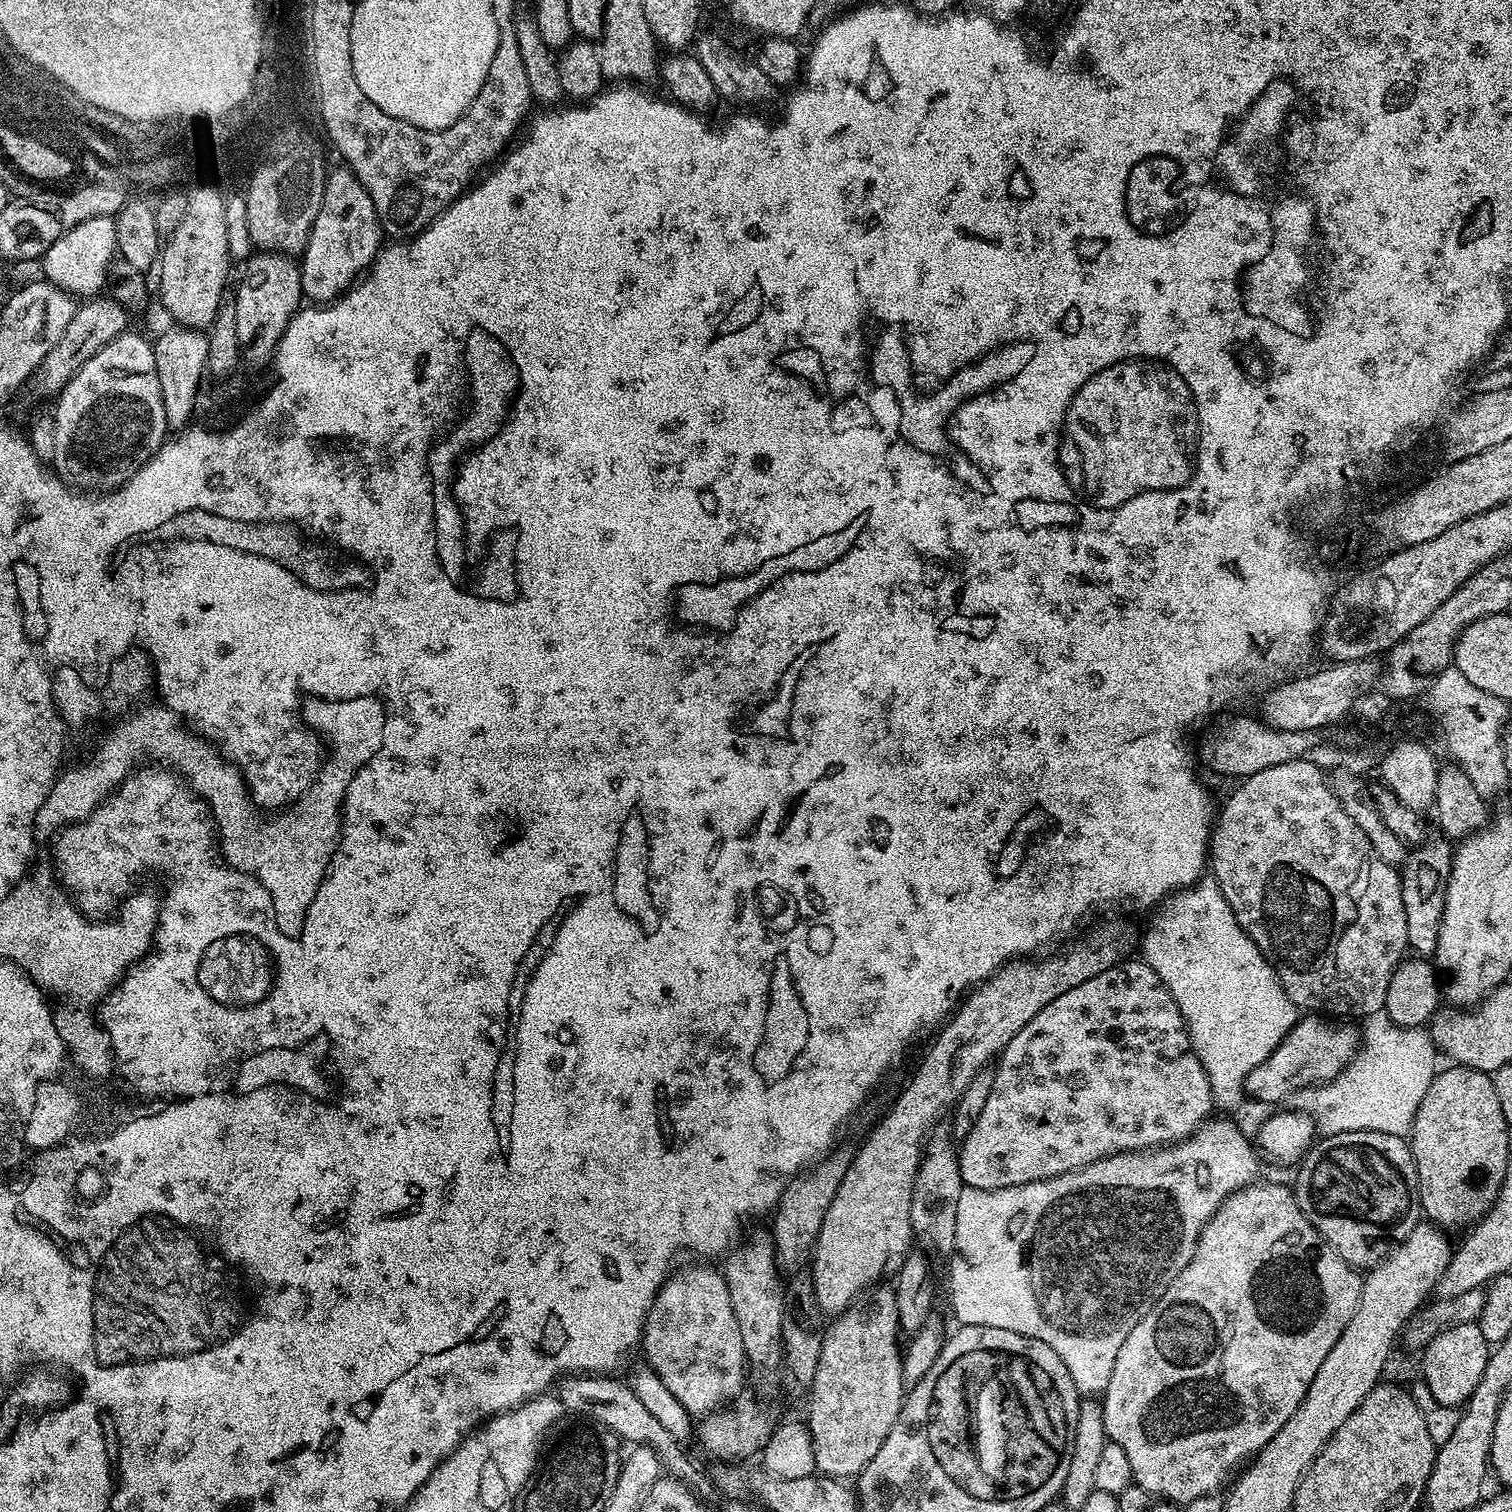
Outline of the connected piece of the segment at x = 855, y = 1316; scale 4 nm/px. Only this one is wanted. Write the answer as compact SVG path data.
M873 1287L867 1293L869 1296L864 1308L857 1307L855 1310L840 1313L823 1333L817 1373L814 1374L813 1384L808 1391L810 1404L806 1418L806 1425L812 1435L815 1469L821 1475L835 1476L843 1480L859 1475L875 1454L878 1454L882 1442L903 1408L906 1385L902 1348L901 1345L900 1348L896 1345L896 1336L901 1335L896 1313L896 1294L891 1287L884 1287Z

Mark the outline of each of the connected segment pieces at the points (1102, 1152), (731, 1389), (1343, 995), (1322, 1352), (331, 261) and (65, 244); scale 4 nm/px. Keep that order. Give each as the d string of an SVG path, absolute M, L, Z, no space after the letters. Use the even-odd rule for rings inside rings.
M1143 959L1126 960L1113 964L1102 974L1094 974L1094 978L1082 982L1082 986L1074 986L1074 990L1066 990L1066 994L1054 998L1054 1002L1042 1006L1042 1010L1034 1014L1034 1018L1030 1018L1030 1022L1026 1022L1026 1026L1022 1026L1018 1034L1014 1034L1014 1038L1008 1043L1006 1055L996 1068L990 1098L987 1099L982 1114L974 1122L973 1129L958 1148L960 1177L967 1187L978 1190L1002 1190L1006 1186L1022 1186L1026 1182L1049 1180L1085 1168L1088 1164L1105 1160L1107 1156L1116 1156L1120 1152L1142 1152L1176 1144L1180 1140L1187 1140L1213 1115L1214 1101L1210 1090L1210 1078L1206 1078L1206 1070L1202 1070L1202 1062L1198 1062L1194 1054L1188 1037L1188 1025L1184 1023L1178 1010L1178 1002L1174 1002L1162 978L1158 978L1158 974L1154 974L1154 970L1149 964L1144 963Z
M688 1266L680 1271L677 1269L665 1280L644 1320L642 1352L643 1348L652 1371L658 1373L670 1394L674 1394L674 1398L678 1398L678 1402L682 1402L684 1409L693 1417L703 1418L735 1401L741 1395L740 1387L744 1380L746 1384L747 1360L738 1318L734 1315L729 1286L723 1273L710 1266Z
M1301 758L1282 762L1282 766L1270 766L1266 770L1258 770L1243 777L1237 783L1240 785L1229 794L1228 801L1219 809L1218 819L1211 831L1210 872L1216 885L1222 890L1230 910L1234 910L1234 918L1238 918L1242 930L1254 941L1258 950L1264 953L1269 964L1276 969L1276 975L1284 985L1284 992L1295 1002L1297 1009L1307 1010L1312 1014L1327 1014L1332 1018L1354 1018L1350 1016L1367 1018L1383 1009L1391 975L1409 951L1400 873L1393 865L1382 862L1372 853L1366 834L1362 834L1354 818L1350 818L1350 814L1342 810L1342 802L1338 802L1338 798L1332 793L1329 777L1323 774L1322 768L1311 759Z
M1257 1182L1248 1184L1244 1188L1239 1188L1237 1192L1226 1197L1220 1209L1209 1218L1206 1226L1202 1230L1202 1234L1198 1238L1198 1246L1194 1250L1194 1258L1190 1258L1186 1270L1182 1270L1182 1274L1178 1274L1178 1278L1174 1278L1174 1282L1170 1282L1166 1294L1162 1294L1162 1298L1158 1298L1158 1302L1146 1314L1146 1318L1142 1318L1142 1322L1138 1322L1138 1326L1134 1326L1134 1330L1130 1330L1130 1335L1126 1338L1126 1342L1122 1342L1122 1350L1118 1350L1118 1358L1114 1358L1114 1370L1110 1370L1110 1382L1102 1393L1104 1429L1111 1443L1122 1446L1122 1450L1126 1450L1126 1456L1130 1458L1130 1470L1132 1471L1133 1481L1138 1486L1142 1486L1142 1490L1146 1490L1149 1497L1159 1498L1161 1501L1171 1502L1177 1506L1185 1506L1194 1502L1195 1499L1219 1493L1219 1488L1227 1482L1228 1475L1235 1470L1236 1464L1242 1463L1244 1459L1247 1461L1249 1458L1255 1457L1256 1453L1266 1446L1266 1442L1270 1442L1270 1438L1274 1438L1274 1434L1278 1434L1278 1430L1282 1430L1282 1426L1286 1426L1286 1422L1290 1422L1294 1410L1298 1410L1302 1398L1306 1398L1306 1390L1310 1386L1310 1382L1314 1382L1314 1374L1318 1374L1318 1366L1322 1366L1322 1361L1326 1359L1326 1354L1330 1354L1330 1349L1334 1347L1334 1342L1338 1342L1338 1337L1341 1336L1342 1330L1346 1330L1350 1318L1354 1318L1356 1307L1360 1304L1361 1283L1361 1273L1357 1271L1357 1269L1351 1268L1349 1264L1321 1238L1320 1232L1306 1218L1306 1214L1302 1214L1302 1210L1296 1201L1296 1193L1289 1185L1287 1188L1284 1184L1263 1184L1263 1182Z
M346 166L339 167L327 173L322 206L299 261L302 290L312 302L331 302L343 296L371 268L382 247L382 229L374 198L370 198L366 186L362 186L353 172Z
M95 216L69 228L60 235L58 242L54 242L54 246L50 246L50 250L46 250L42 257L42 276L77 298L92 298L103 289L100 287L109 279L108 268L116 255L115 219L110 216Z

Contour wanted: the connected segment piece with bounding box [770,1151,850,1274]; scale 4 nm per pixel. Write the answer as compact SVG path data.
M838 1152L829 1155L807 1174L795 1176L780 1196L780 1203L774 1212L776 1221L772 1224L770 1234L776 1246L776 1263L785 1273L792 1274L803 1269L812 1255L812 1249L816 1247L818 1230L824 1221L824 1211L830 1206L848 1169L849 1153Z

